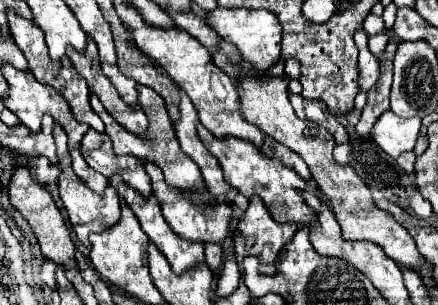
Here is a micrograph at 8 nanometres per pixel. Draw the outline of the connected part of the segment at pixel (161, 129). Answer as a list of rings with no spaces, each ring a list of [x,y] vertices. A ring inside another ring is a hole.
[[[138,86],[138,102],[144,110],[144,114],[148,116],[148,136],[136,136],[132,132],[128,132],[126,128],[122,128],[116,120],[112,120],[112,116],[104,110],[104,106],[100,104],[98,96],[96,94],[90,94],[90,106],[92,110],[102,118],[102,122],[106,124],[106,134],[110,136],[112,144],[114,144],[114,152],[116,154],[132,154],[136,158],[142,158],[142,160],[152,160],[154,164],[160,166],[160,170],[164,172],[164,178],[170,186],[178,188],[178,190],[184,190],[184,192],[202,192],[202,174],[198,170],[198,166],[194,166],[192,158],[188,158],[182,150],[180,150],[180,144],[176,140],[176,134],[172,130],[172,124],[170,124],[170,118],[168,118],[168,112],[166,112],[166,104],[164,100],[148,86]]]

